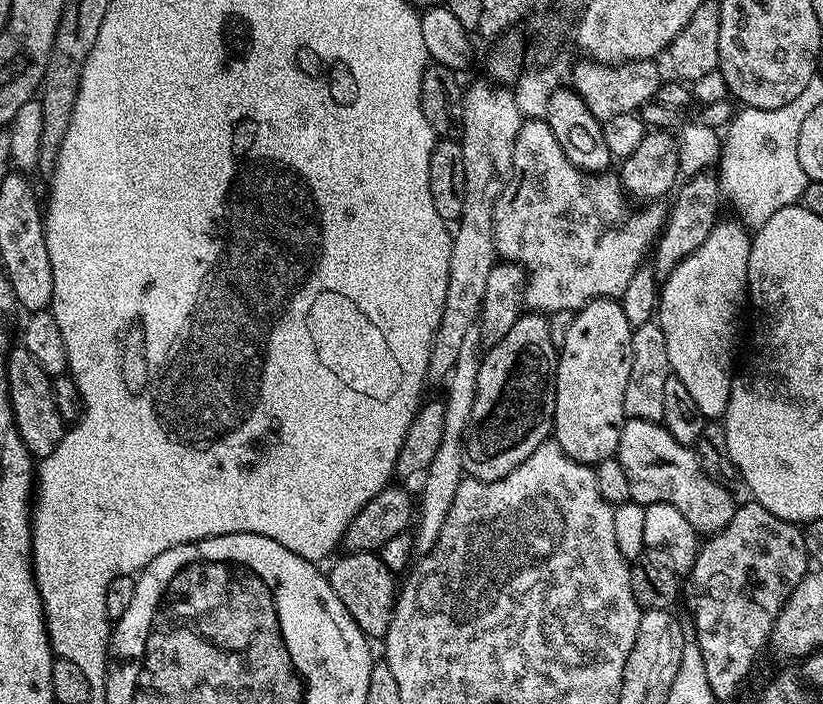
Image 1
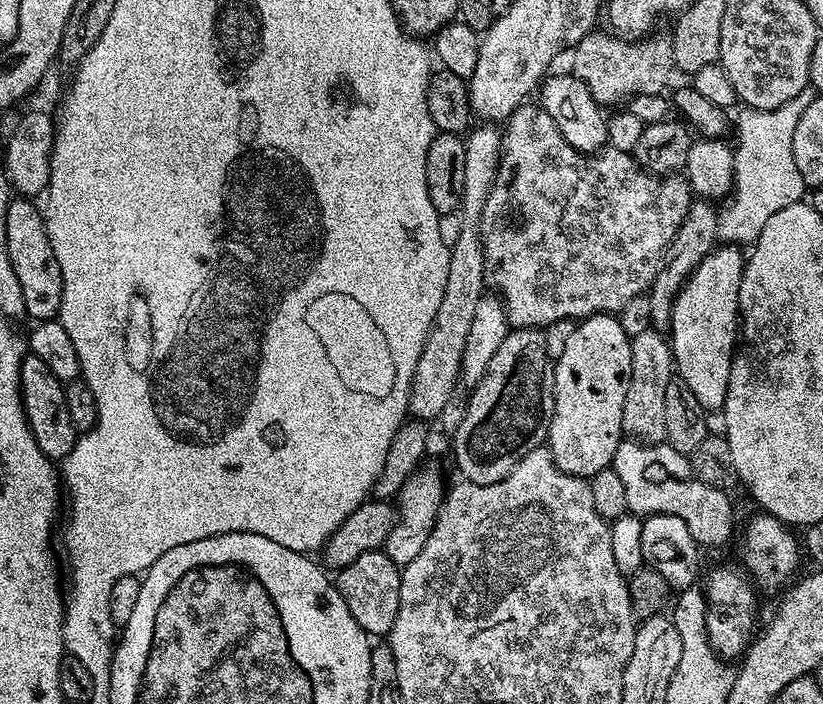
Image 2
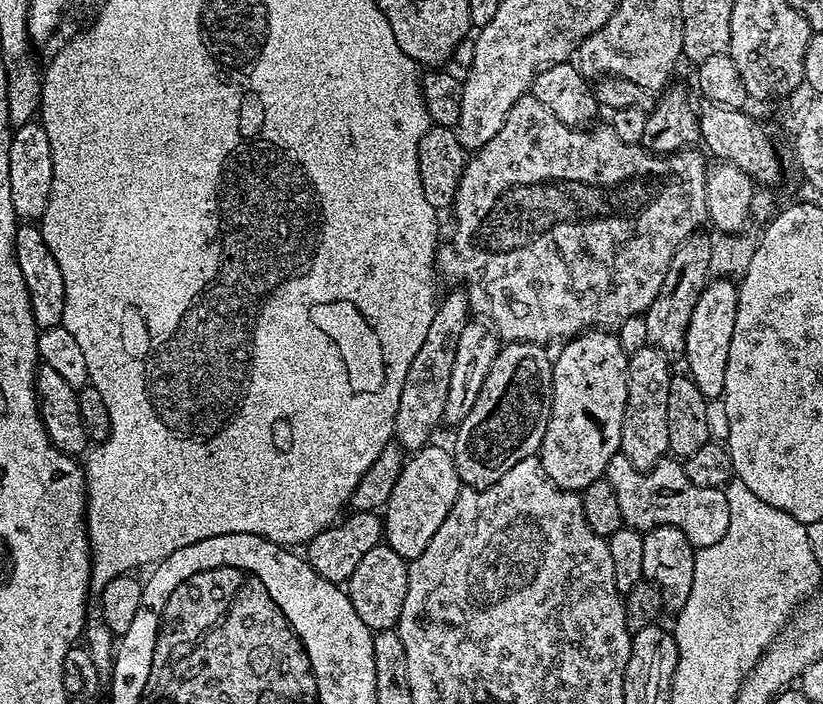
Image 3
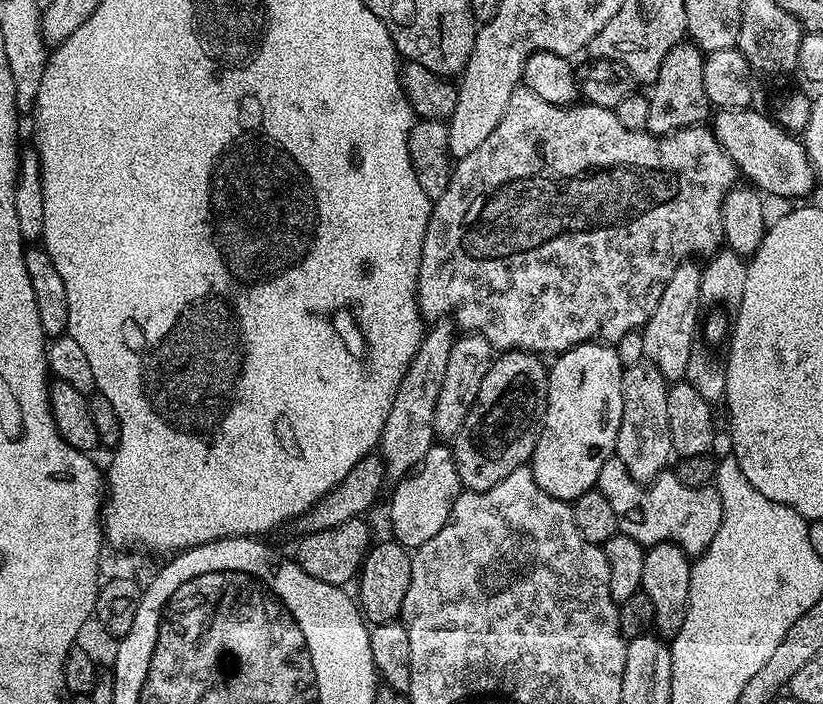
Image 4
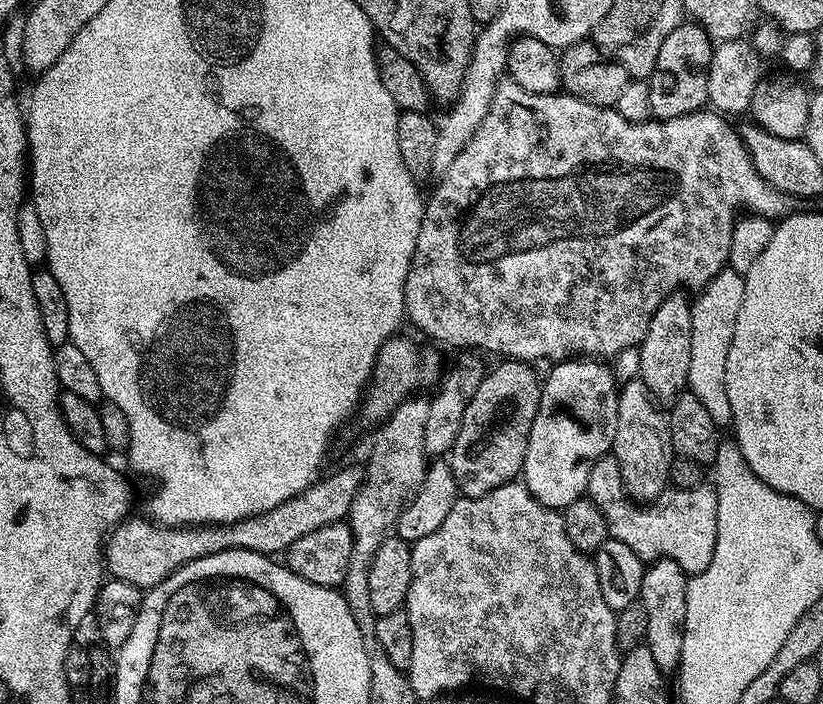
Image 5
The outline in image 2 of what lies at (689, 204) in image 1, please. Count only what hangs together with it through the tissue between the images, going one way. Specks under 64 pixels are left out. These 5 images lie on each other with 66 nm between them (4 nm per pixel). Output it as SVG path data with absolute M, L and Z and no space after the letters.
M704 198L693 199L690 210L680 226L678 234L670 242L670 246L664 252L664 260L660 263L658 274L654 278L652 287L647 293L652 311L652 327L657 330L664 330L672 323L672 307L676 301L676 295L682 290L682 286L690 278L694 269L708 257L712 249L717 247L718 241L718 208L715 203Z

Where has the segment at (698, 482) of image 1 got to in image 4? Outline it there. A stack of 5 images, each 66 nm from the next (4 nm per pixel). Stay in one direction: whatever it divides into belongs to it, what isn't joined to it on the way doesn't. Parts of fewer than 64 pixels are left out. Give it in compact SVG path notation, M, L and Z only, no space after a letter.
M615 454L602 466L595 491L602 493L606 502L614 506L619 535L634 538L634 542L645 546L669 540L689 557L695 558L708 549L710 542L714 542L714 534L718 534L718 526L722 526L722 498L715 487L691 488L672 470L661 472L645 486L630 478L626 466L622 466Z

